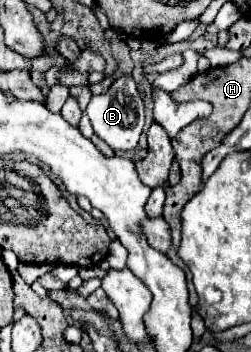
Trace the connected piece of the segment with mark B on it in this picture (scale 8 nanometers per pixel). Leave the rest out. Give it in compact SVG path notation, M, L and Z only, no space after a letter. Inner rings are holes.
M122 74L114 84L108 88L108 92L92 96L90 104L86 106L86 114L92 122L92 128L96 136L100 136L106 144L110 144L114 150L134 150L138 144L138 138L144 128L144 102L136 90L136 82L130 74Z

